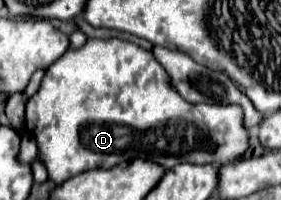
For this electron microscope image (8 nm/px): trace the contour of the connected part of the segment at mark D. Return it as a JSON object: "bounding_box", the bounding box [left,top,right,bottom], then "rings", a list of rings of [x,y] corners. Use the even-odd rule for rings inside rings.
{"bounding_box":[25,38,249,184],"rings":[[[89,38],[81,48],[69,48],[59,60],[55,60],[47,68],[39,90],[27,102],[25,124],[33,132],[41,160],[55,184],[85,170],[113,168],[135,158],[157,162],[163,168],[173,168],[181,162],[225,164],[239,158],[249,146],[239,106],[191,104],[183,100],[153,52],[119,38]]]}

